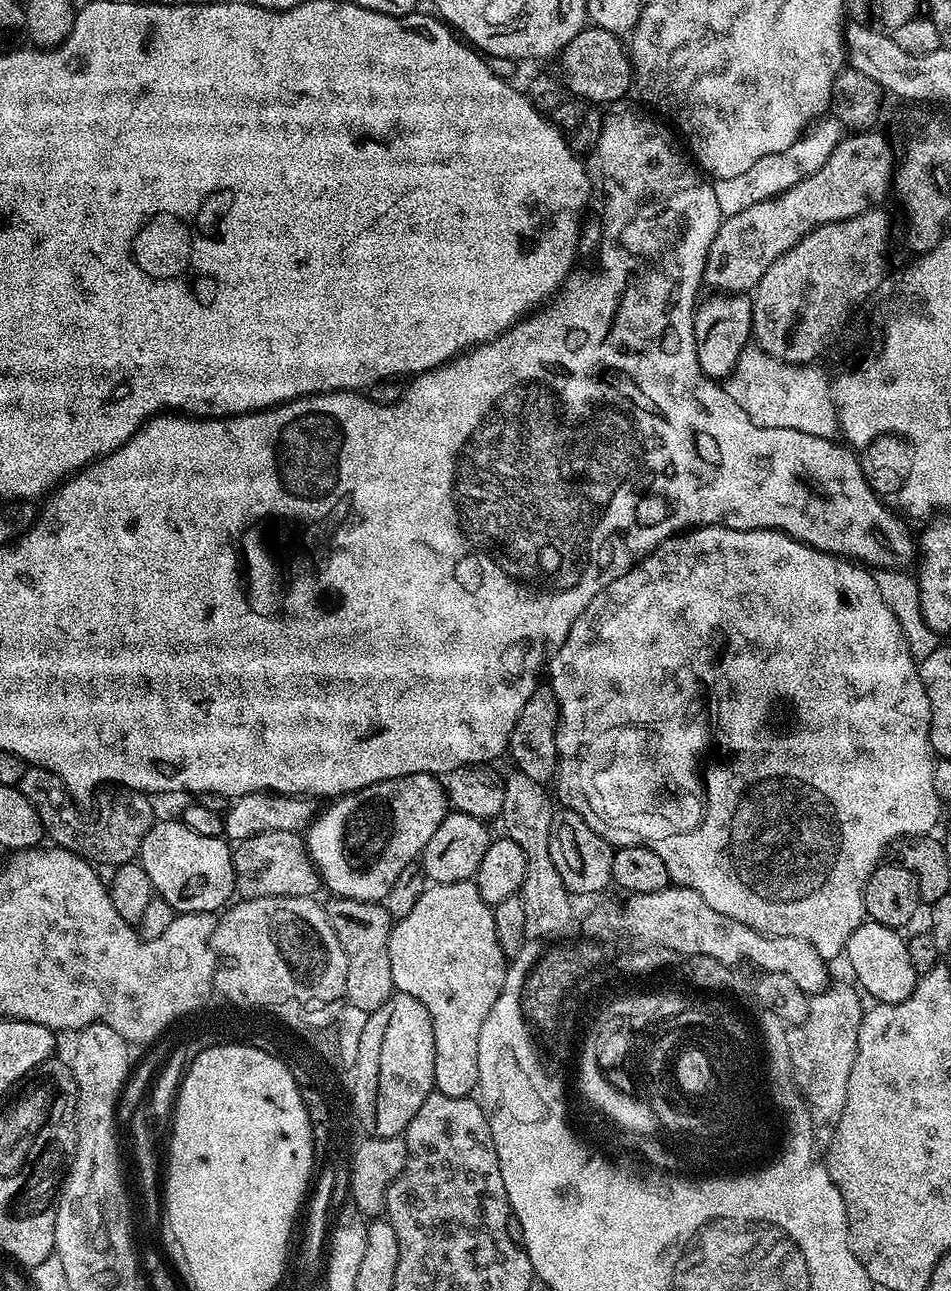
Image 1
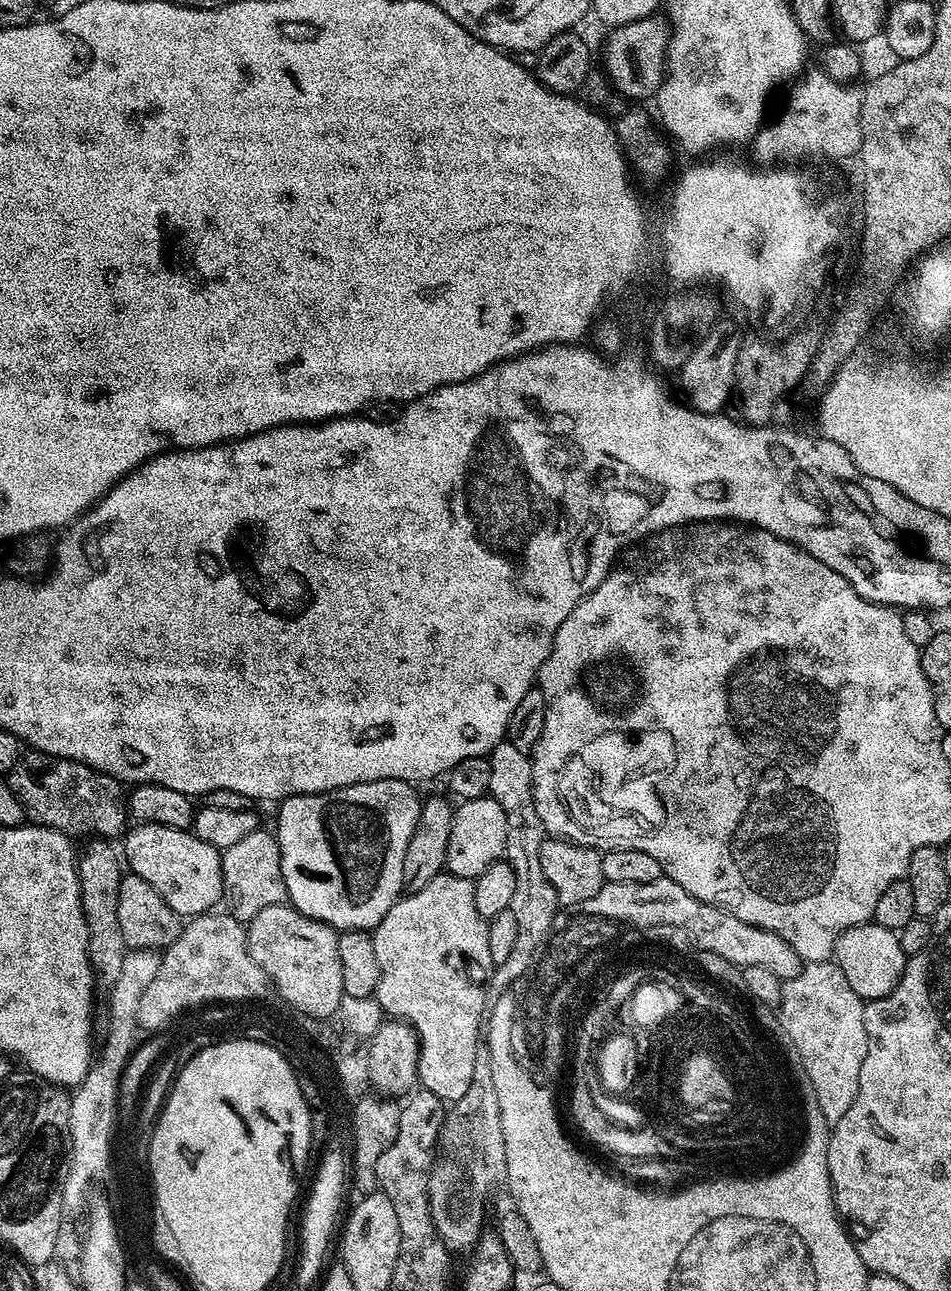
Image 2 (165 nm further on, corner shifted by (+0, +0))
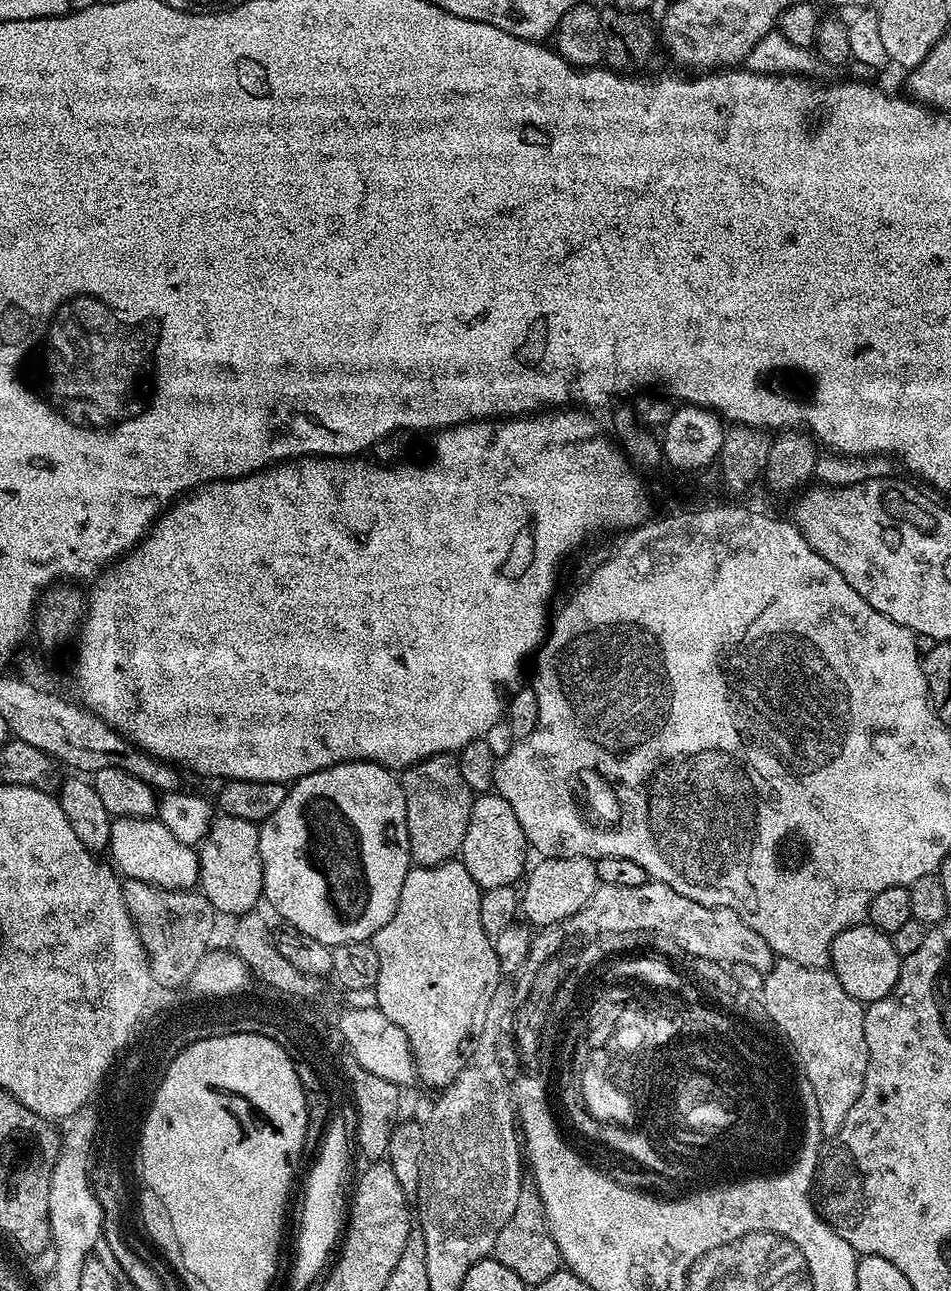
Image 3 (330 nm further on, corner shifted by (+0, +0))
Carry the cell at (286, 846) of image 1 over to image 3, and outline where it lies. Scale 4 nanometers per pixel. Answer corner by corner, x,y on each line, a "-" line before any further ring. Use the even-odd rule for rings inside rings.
220,814
198,845
200,857
199,891
214,905
221,917
239,918
253,911
264,894
264,871
260,857
260,829
242,818

